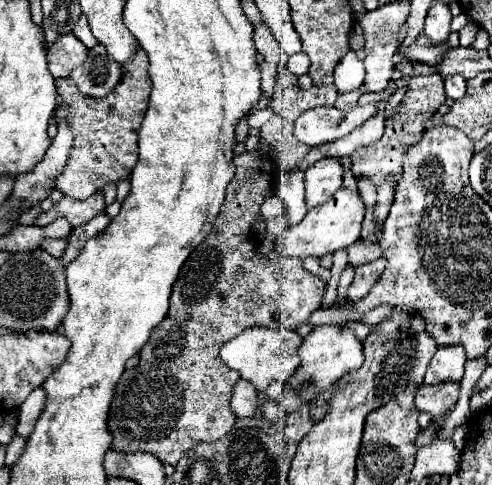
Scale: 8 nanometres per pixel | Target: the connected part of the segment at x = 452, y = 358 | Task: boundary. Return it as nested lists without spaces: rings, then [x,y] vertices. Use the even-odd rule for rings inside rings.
[[[444,346],[438,348],[436,356],[428,364],[428,372],[424,384],[440,384],[440,382],[460,382],[464,374],[466,354],[460,346]]]

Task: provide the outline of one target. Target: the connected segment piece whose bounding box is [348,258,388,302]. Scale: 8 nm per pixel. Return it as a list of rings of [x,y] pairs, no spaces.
[[[378,258],[374,262],[368,262],[368,264],[362,264],[356,268],[356,276],[354,276],[354,282],[352,286],[348,288],[348,300],[350,302],[360,302],[368,292],[370,288],[376,284],[376,280],[380,278],[380,274],[384,272],[386,268],[386,260],[384,258]]]

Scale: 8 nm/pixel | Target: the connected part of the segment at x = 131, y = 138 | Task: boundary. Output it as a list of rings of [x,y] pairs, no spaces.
[[[144,50],[136,52],[136,58],[122,68],[122,80],[106,98],[82,96],[70,78],[58,78],[56,86],[62,100],[70,104],[68,122],[74,132],[74,146],[64,172],[56,178],[56,188],[64,196],[86,200],[88,196],[100,192],[106,184],[126,180],[138,160],[138,130],[148,108],[152,86],[148,76],[148,56]]]

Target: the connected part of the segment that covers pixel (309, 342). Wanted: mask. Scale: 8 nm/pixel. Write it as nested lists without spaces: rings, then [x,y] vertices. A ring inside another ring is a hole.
[[[314,326],[312,332],[304,338],[298,354],[302,358],[302,364],[286,382],[286,388],[296,390],[304,402],[314,400],[320,392],[336,384],[344,374],[358,370],[364,360],[362,342],[352,334],[352,330],[344,326]]]

